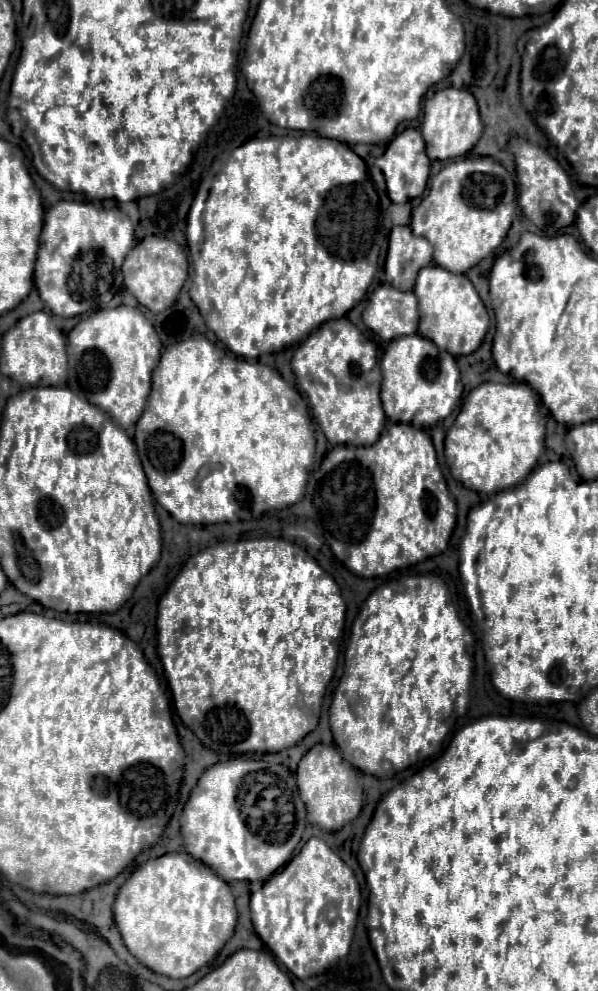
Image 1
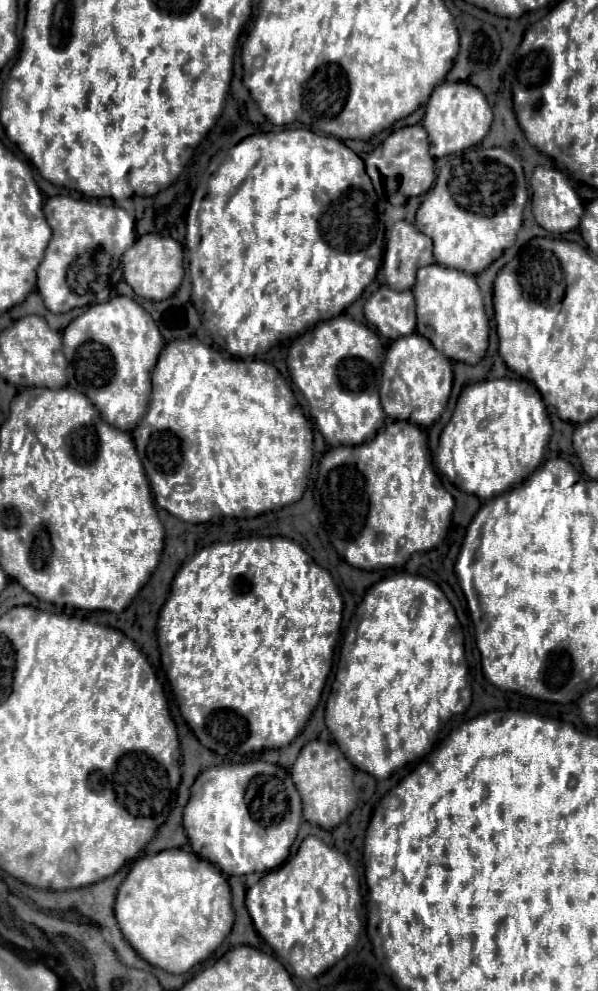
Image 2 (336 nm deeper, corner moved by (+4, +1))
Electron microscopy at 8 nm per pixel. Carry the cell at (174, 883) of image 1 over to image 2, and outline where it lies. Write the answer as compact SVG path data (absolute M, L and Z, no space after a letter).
M167 849L157 855L145 855L135 861L127 879L119 887L115 901L115 917L123 937L147 963L179 975L187 973L193 965L205 961L223 943L223 939L231 931L235 915L231 909L231 891L227 877L217 871L213 863L183 849Z

